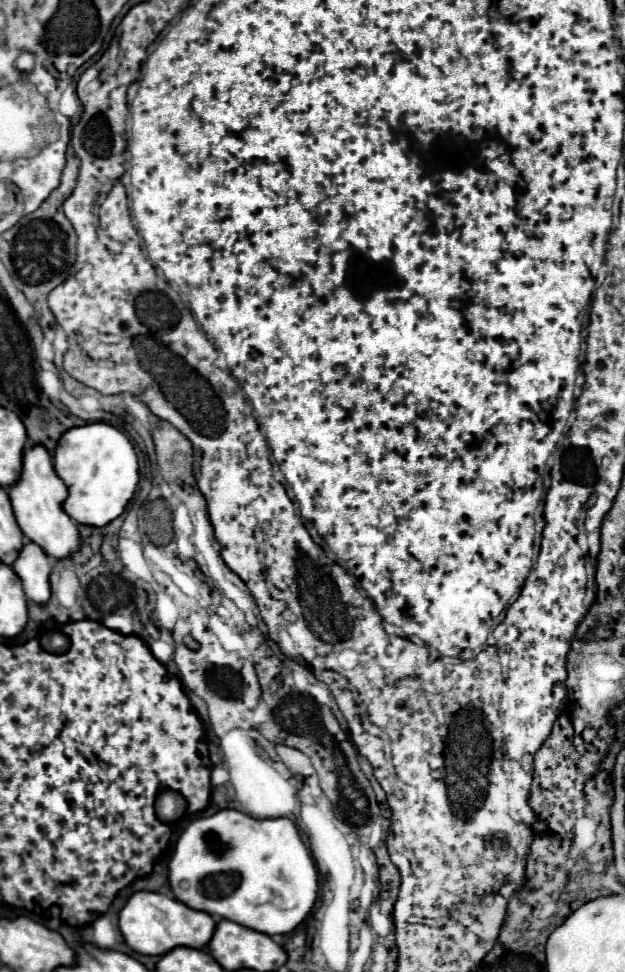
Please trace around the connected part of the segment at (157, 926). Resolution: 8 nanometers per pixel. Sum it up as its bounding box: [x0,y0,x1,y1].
[119,892,215,956]

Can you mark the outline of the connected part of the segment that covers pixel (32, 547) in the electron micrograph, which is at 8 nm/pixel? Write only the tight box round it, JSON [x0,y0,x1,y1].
[13,542,53,606]

